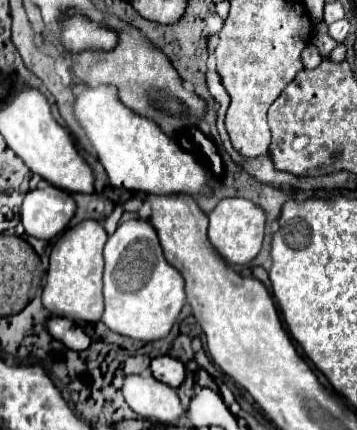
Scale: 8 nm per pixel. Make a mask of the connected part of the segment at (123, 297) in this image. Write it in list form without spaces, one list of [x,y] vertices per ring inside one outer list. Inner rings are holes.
[[[144,219],[124,221],[104,247],[104,315],[102,323],[112,331],[138,341],[164,339],[176,323],[186,301],[184,277],[164,259],[156,229]],[[134,311],[144,311],[142,317]]]

